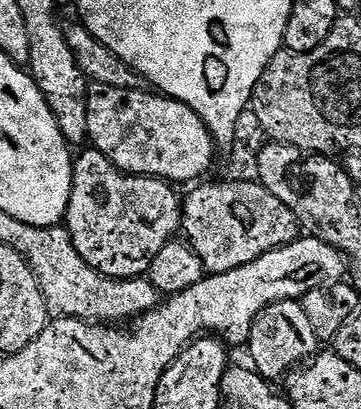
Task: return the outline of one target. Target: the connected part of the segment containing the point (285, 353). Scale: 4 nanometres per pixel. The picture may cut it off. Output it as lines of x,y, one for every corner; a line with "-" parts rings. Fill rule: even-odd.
301,300
277,301
264,307
264,311
260,311
252,323
249,349
250,357
254,360
253,368
271,383
277,382
277,377
278,380
285,378
295,367
315,356
319,352
320,342
312,331
312,323
308,323
308,315
304,315

